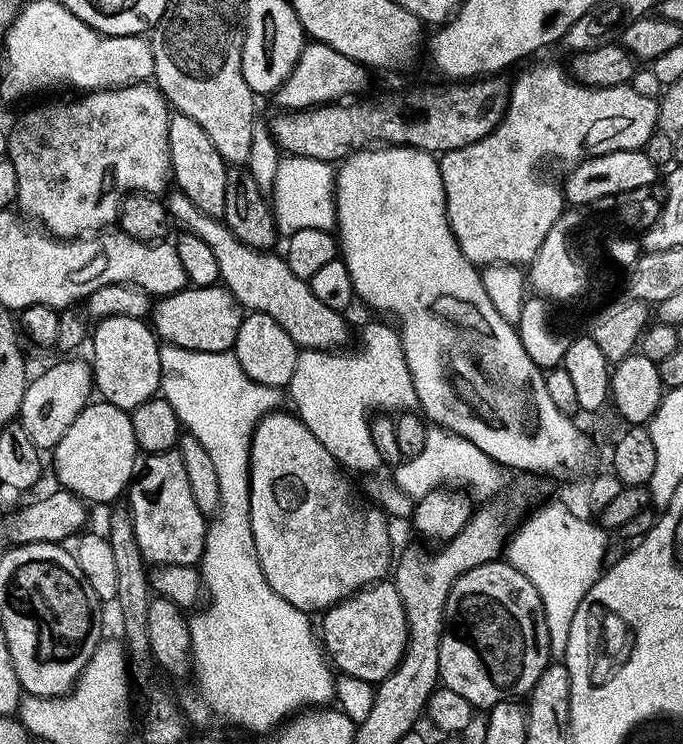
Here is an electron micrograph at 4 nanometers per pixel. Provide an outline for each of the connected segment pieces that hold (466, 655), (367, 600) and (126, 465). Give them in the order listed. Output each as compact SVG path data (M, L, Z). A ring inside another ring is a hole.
M497 558L474 570L466 570L454 582L444 607L444 633L438 646L438 670L440 684L462 694L473 709L490 710L498 702L524 698L531 693L542 670L550 663L548 650L548 627L542 598L534 590L534 582L522 574L507 559Z
M385 578L345 596L327 609L324 621L318 624L318 636L327 659L337 673L365 680L375 686L400 665L408 641L408 623L406 610L399 602L395 583ZM380 604L388 604L384 612L379 612Z
M89 402L78 418L70 422L70 430L66 430L57 442L54 449L56 476L60 479L61 489L74 493L81 500L111 505L125 495L134 479L138 468L138 449L131 415L113 404L96 403Z

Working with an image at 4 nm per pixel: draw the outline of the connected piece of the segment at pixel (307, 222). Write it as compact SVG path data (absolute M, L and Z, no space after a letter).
M285 155L278 162L276 172L272 176L270 207L272 217L276 220L277 229L281 233L287 234L298 230L326 230L332 232L336 226L336 174L333 165L327 160Z

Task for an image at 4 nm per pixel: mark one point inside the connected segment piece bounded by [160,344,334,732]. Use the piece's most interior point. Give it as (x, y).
(257, 660)

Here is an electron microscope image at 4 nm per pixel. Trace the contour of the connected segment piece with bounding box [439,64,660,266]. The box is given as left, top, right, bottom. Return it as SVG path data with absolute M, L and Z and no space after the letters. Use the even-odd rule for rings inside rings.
M536 64L510 84L508 109L502 122L486 138L470 142L458 150L439 157L448 225L462 254L477 266L528 266L538 254L550 226L566 210L559 183L547 180L539 168L544 160L561 160L575 166L590 156L601 156L618 150L640 150L658 130L657 98L645 98L626 84L613 88L586 88L576 83L567 71L556 64Z

